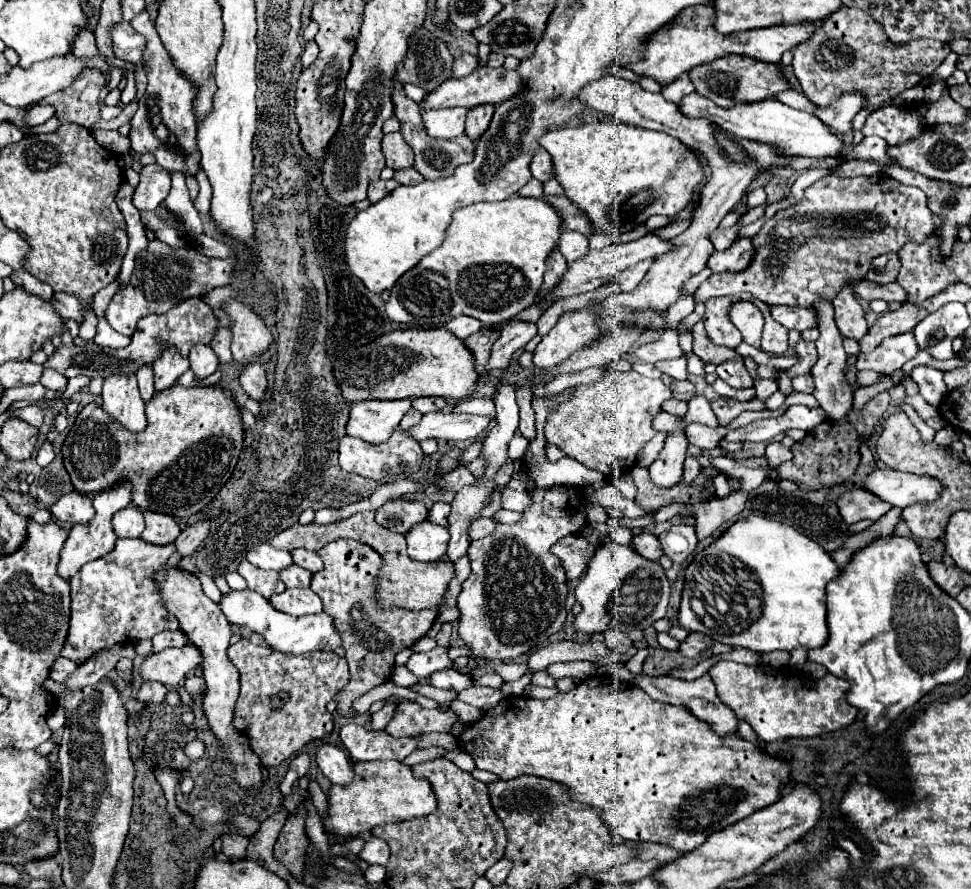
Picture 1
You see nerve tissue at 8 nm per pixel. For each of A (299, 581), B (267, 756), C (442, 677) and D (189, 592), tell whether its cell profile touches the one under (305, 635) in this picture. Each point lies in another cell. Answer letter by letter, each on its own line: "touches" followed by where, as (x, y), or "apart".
A: apart
B: touches (288, 652)
C: apart
D: touches (223, 614)

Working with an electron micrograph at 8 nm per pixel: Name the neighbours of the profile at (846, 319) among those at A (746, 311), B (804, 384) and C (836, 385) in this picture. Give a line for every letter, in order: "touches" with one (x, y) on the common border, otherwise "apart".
A: apart
B: apart
C: touches (835, 322)

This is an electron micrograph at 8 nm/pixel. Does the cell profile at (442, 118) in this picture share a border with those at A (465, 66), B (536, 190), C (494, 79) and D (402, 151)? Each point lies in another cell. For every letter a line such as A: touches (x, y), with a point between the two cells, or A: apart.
A: apart
B: apart
C: touches (445, 107)
D: apart

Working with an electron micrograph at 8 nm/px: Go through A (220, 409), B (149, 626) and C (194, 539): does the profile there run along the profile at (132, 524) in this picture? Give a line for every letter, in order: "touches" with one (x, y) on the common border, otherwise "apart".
A: touches (137, 507)
B: touches (128, 538)
C: apart

